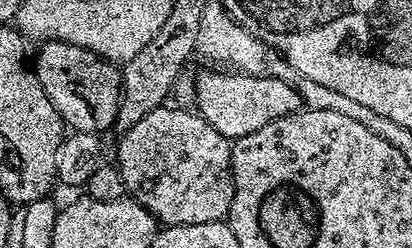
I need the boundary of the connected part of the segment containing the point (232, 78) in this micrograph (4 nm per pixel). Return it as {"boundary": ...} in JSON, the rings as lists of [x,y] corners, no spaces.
{"boundary":[[[237,71],[204,73],[196,81],[196,105],[200,116],[205,117],[221,135],[235,139],[266,127],[279,117],[299,113],[302,108],[300,93],[292,85],[270,75],[248,76]]]}

